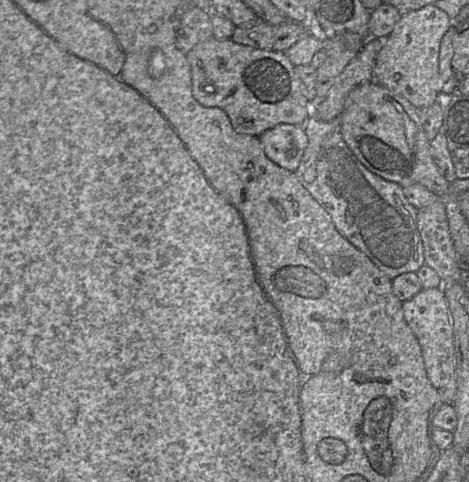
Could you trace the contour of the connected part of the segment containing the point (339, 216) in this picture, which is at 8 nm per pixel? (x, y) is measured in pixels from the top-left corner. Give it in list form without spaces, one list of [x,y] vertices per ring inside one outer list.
[[[311,114],[303,128],[308,143],[294,174],[330,215],[337,232],[366,255],[390,280],[403,273],[416,273],[424,266],[424,249],[417,229],[418,209],[409,203],[403,188],[372,173],[357,159],[342,138],[340,116],[323,121]]]

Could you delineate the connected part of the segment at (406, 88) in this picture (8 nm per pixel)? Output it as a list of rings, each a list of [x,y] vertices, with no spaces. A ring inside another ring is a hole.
[[[428,4],[410,12],[401,12],[398,22],[377,54],[372,79],[403,96],[416,108],[428,107],[441,98],[439,75],[440,43],[452,24],[446,12]]]

